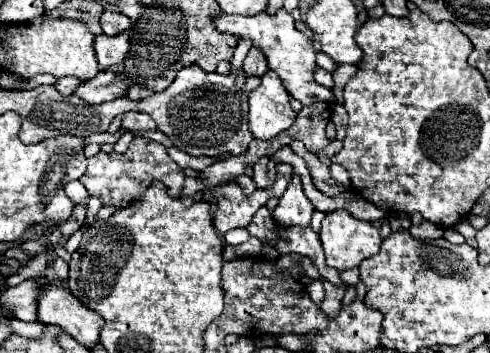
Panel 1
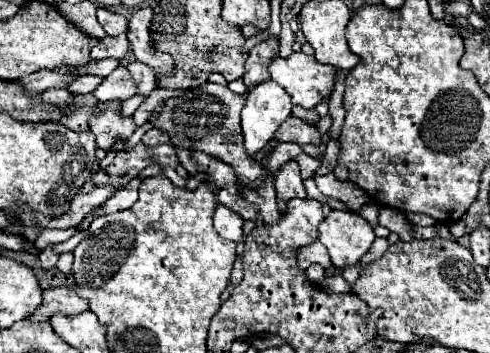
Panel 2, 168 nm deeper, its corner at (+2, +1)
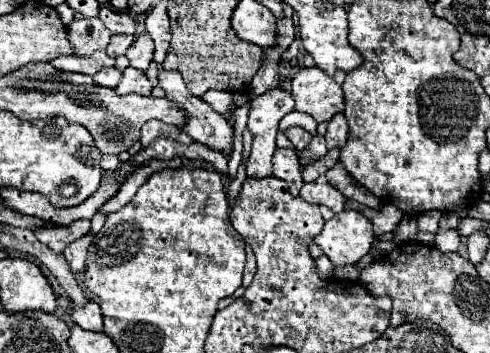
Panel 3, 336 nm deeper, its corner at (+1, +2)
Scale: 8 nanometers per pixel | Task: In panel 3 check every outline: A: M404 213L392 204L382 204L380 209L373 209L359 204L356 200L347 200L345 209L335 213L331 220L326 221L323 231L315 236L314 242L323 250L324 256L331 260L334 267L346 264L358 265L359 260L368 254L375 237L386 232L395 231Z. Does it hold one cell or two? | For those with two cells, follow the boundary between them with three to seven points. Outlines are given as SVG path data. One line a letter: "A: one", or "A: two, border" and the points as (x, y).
A: two, border (345, 209), (354, 209), (362, 213), (371, 222), (372, 230), (376, 235)

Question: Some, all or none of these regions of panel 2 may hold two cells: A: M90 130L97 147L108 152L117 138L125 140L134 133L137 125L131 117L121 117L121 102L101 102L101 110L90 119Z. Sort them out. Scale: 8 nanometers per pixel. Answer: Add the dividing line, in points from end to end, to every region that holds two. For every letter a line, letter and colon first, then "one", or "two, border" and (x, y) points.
A: one

